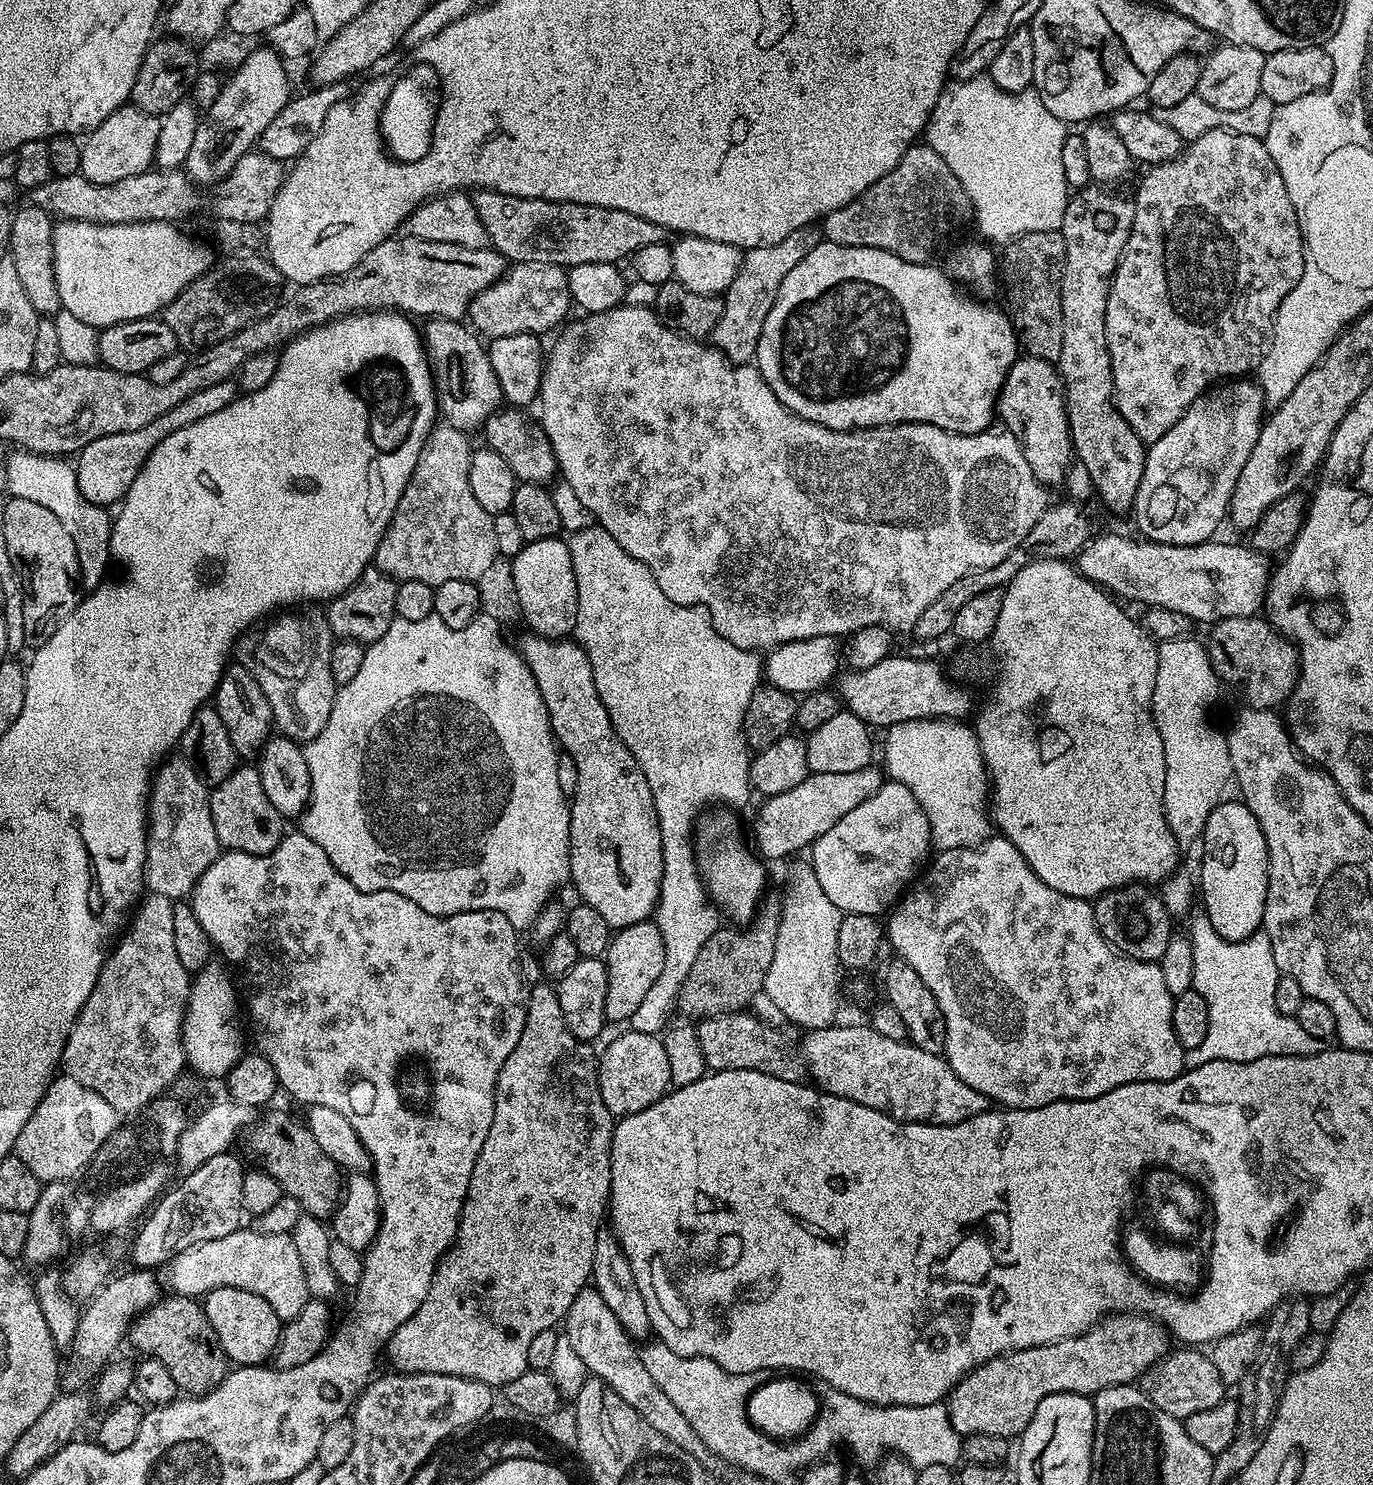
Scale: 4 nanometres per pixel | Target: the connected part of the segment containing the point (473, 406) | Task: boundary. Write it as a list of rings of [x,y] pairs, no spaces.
[[[432,318],[425,324],[428,325],[423,325],[422,339],[432,365],[443,423],[467,434],[474,433],[475,428],[483,429],[486,421],[501,411],[505,403],[498,374],[490,366],[487,347],[480,345],[481,337],[467,323]]]

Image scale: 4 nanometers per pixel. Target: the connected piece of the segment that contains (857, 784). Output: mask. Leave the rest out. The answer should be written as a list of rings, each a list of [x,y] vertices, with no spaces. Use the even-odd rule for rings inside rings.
[[[867,766],[850,773],[809,771],[807,778],[798,782],[794,790],[767,797],[752,824],[752,836],[756,839],[755,851],[765,861],[780,860],[783,856],[792,858],[800,854],[795,852],[800,852],[803,848],[805,851],[818,837],[826,834],[826,830],[834,826],[834,822],[846,818],[850,810],[858,810],[858,806],[866,802],[866,798],[870,798],[879,790],[880,785],[885,783],[885,773],[879,767],[874,767]]]

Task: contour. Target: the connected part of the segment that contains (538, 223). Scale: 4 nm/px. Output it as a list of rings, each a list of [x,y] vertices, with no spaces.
[[[480,190],[471,197],[489,236],[489,245],[505,261],[520,263],[552,263],[565,270],[589,264],[627,261],[642,246],[663,244],[666,230],[646,218],[626,214],[626,210],[610,210],[589,204],[571,204],[557,200],[518,198],[501,192]]]

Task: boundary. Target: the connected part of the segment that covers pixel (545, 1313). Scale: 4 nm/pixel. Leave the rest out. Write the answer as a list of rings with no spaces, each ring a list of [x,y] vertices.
[[[551,983],[548,984],[531,985],[528,993],[526,1022],[522,1026],[522,1038],[518,1038],[518,1046],[514,1046],[514,1050],[510,1050],[510,1058],[506,1058],[506,1062],[502,1062],[502,1070],[498,1070],[498,1082],[496,1083],[496,1093],[494,1094],[494,1122],[490,1122],[490,1134],[486,1134],[486,1142],[482,1142],[482,1150],[478,1154],[478,1158],[474,1162],[474,1170],[470,1174],[466,1198],[460,1211],[456,1242],[444,1253],[444,1259],[440,1261],[440,1265],[436,1268],[436,1276],[432,1280],[432,1285],[422,1302],[422,1306],[418,1306],[418,1310],[414,1310],[414,1314],[410,1318],[406,1318],[406,1322],[402,1322],[402,1326],[398,1326],[396,1332],[393,1332],[391,1340],[386,1345],[386,1352],[392,1355],[392,1364],[396,1367],[393,1369],[399,1370],[401,1373],[450,1374],[451,1376],[466,1378],[469,1382],[476,1383],[477,1380],[480,1384],[497,1384],[497,1386],[514,1382],[514,1378],[518,1378],[524,1372],[529,1371],[528,1355],[530,1354],[530,1342],[534,1342],[534,1338],[538,1338],[538,1334],[542,1334],[542,1330],[556,1328],[563,1321],[564,1317],[567,1316],[574,1298],[578,1298],[580,1291],[589,1287],[592,1279],[592,1267],[594,1266],[594,1246],[596,1245],[596,1239],[602,1234],[600,1223],[603,1220],[605,1223],[606,1213],[610,1208],[610,1197],[612,1194],[612,1187],[610,1186],[610,1154],[612,1153],[614,1118],[610,1114],[610,1110],[606,1110],[606,1102],[602,1102],[602,1094],[598,1086],[598,1078],[596,1077],[598,1071],[597,1053],[595,1051],[592,1053],[593,1045],[591,1043],[580,1040],[574,1034],[570,1034],[570,1030],[566,1026],[566,1018],[562,1018],[562,1006],[558,1002],[558,994],[555,987]]]

